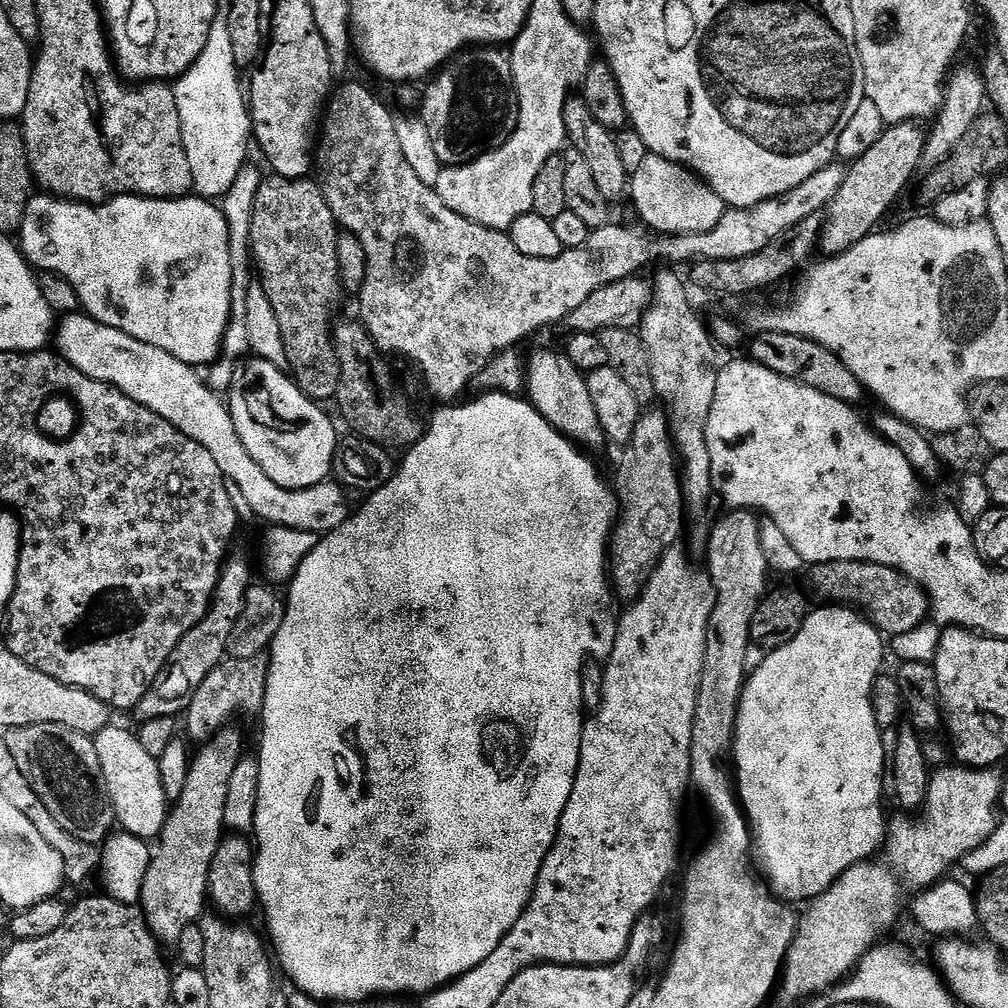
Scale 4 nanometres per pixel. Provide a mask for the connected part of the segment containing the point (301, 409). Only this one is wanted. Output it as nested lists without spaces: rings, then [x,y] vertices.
[[[252,358],[244,373],[233,379],[226,403],[250,458],[278,486],[308,489],[329,479],[340,436],[331,418],[320,409],[323,407],[311,400],[287,371],[275,368],[269,360]]]

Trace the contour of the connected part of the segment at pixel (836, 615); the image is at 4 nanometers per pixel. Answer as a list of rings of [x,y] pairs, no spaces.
[[[816,606],[804,618],[802,630],[786,646],[767,653],[762,666],[752,668],[740,699],[740,709],[736,719],[736,746],[734,749],[734,779],[738,785],[740,803],[747,815],[754,837],[754,856],[759,871],[773,896],[785,902],[804,900],[811,902],[831,886],[850,866],[863,864],[873,859],[881,851],[886,835],[884,804],[880,799],[886,796],[886,744],[880,741],[882,729],[874,722],[872,709],[872,687],[876,677],[881,675],[886,656],[885,637],[861,613],[843,606]]]

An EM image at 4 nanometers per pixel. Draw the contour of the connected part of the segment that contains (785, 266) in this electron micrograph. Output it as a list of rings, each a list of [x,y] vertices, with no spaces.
[[[818,212],[810,214],[810,218],[802,218],[802,222],[798,222],[798,226],[786,230],[786,234],[782,234],[777,240],[770,242],[770,246],[766,246],[766,250],[762,250],[758,254],[750,254],[750,258],[699,261],[695,265],[696,284],[708,292],[721,292],[724,296],[744,296],[747,292],[758,291],[759,288],[768,288],[771,284],[786,279],[791,272],[799,273],[813,259],[813,257],[811,258],[812,251],[814,253],[817,251],[820,233],[823,231],[824,216]]]

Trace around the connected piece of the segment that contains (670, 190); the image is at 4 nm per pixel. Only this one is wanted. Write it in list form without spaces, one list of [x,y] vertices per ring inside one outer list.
[[[649,155],[638,170],[630,176],[630,201],[645,220],[653,233],[681,236],[682,234],[702,234],[714,230],[722,222],[726,205],[718,194],[701,180],[691,168],[675,164],[661,156]]]

